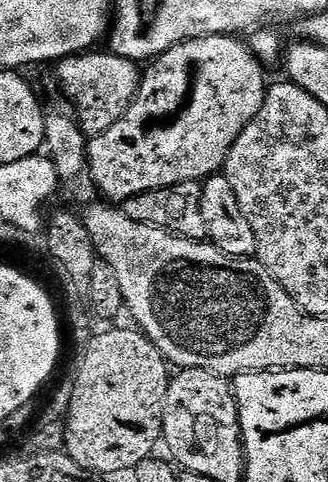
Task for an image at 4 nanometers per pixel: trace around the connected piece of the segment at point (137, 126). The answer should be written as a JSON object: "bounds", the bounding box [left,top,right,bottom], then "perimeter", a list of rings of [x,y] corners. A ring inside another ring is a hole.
{"bounds":[87,35,266,206],"perimeter":[[[235,35],[183,40],[143,69],[140,88],[124,117],[114,122],[110,130],[88,141],[87,175],[105,201],[120,206],[138,194],[156,192],[175,184],[203,182],[223,169],[228,151],[258,110],[262,110],[266,91],[265,65],[251,47],[240,40],[243,39]]]}

